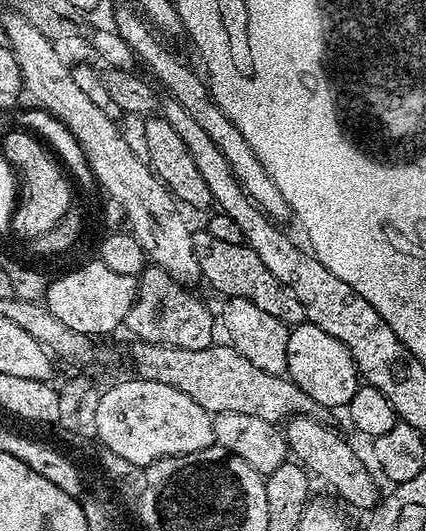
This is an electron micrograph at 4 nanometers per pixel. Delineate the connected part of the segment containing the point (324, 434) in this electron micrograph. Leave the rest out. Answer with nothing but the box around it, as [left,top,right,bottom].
[283,415,379,510]

